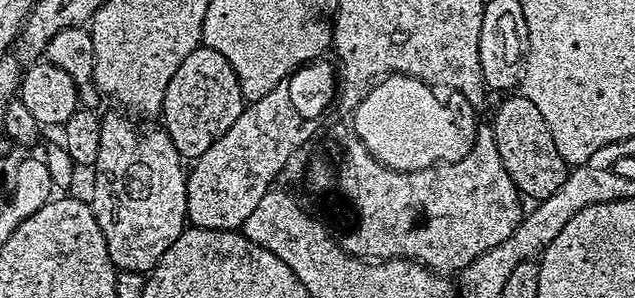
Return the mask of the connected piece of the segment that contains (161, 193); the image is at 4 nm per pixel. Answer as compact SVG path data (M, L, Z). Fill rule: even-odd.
M105 114L101 120L101 135L99 136L99 156L95 160L95 164L91 168L93 174L93 198L91 197L91 205L95 220L99 220L99 228L103 228L103 236L107 240L107 252L111 256L113 265L118 271L126 270L127 272L139 272L148 275L150 270L155 268L155 264L159 264L159 260L163 256L163 252L167 252L167 248L171 248L171 244L175 244L175 240L179 240L179 236L187 229L187 188L186 177L187 170L183 165L182 156L176 151L172 143L171 136L164 128L157 130L153 126L136 126L132 122L132 117L123 118L119 114Z

